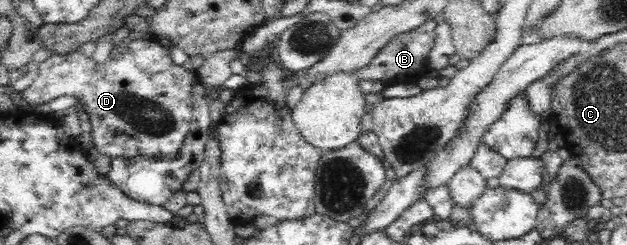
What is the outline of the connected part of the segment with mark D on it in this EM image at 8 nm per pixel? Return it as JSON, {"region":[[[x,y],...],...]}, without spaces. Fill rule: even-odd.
{"region":[[[154,38],[151,40],[132,40],[128,44],[128,48],[122,53],[116,52],[115,46],[115,55],[120,56],[119,59],[107,59],[104,64],[96,64],[91,58],[87,58],[82,52],[76,51],[66,55],[53,54],[47,60],[39,64],[39,74],[38,77],[24,90],[22,97],[26,100],[26,103],[31,104],[32,106],[46,104],[56,98],[61,98],[62,96],[74,96],[78,101],[81,101],[89,115],[89,123],[87,128],[89,128],[94,147],[101,154],[107,154],[111,158],[122,157],[123,159],[130,159],[135,157],[154,157],[155,159],[168,159],[176,160],[179,155],[179,148],[182,146],[186,135],[189,133],[190,123],[194,114],[194,103],[192,103],[192,86],[194,80],[194,73],[192,71],[185,70],[183,66],[178,66],[174,64],[172,58],[166,48],[163,48],[158,41]]]}

